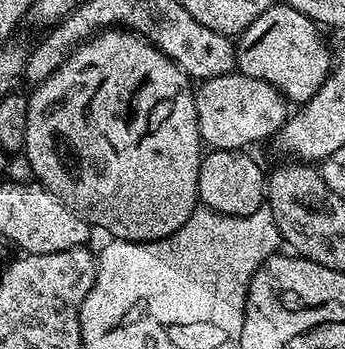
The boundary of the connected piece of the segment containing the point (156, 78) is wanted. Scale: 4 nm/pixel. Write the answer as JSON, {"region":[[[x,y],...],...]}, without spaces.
{"region":[[[110,27],[94,33],[88,41],[82,41],[76,49],[70,53],[60,67],[36,86],[34,93],[28,94],[29,106],[27,107],[27,135],[25,136],[25,147],[23,157],[29,160],[33,168],[32,176],[47,191],[51,191],[71,211],[75,211],[88,221],[90,226],[102,229],[110,233],[110,238],[119,241],[158,241],[169,237],[192,215],[194,209],[198,208],[197,184],[199,183],[199,167],[203,156],[203,142],[199,123],[197,122],[197,98],[191,78],[182,71],[166,53],[160,53],[150,41],[130,33],[127,29]]]}

